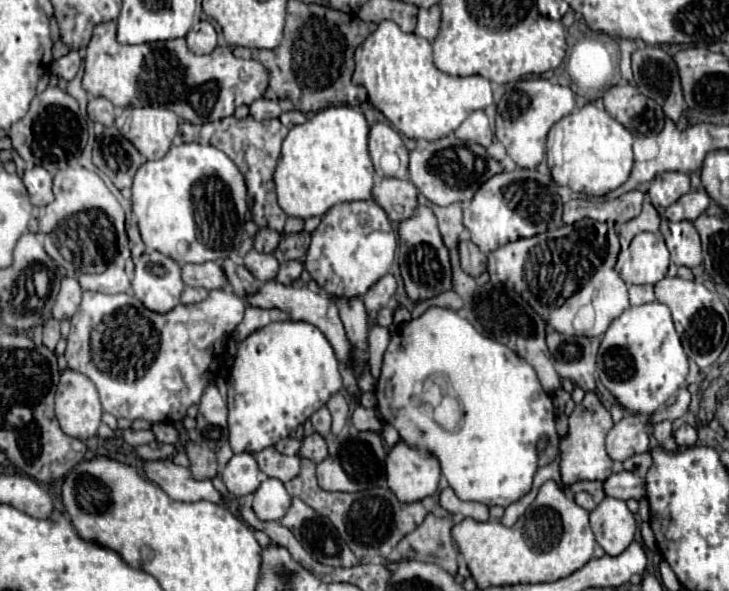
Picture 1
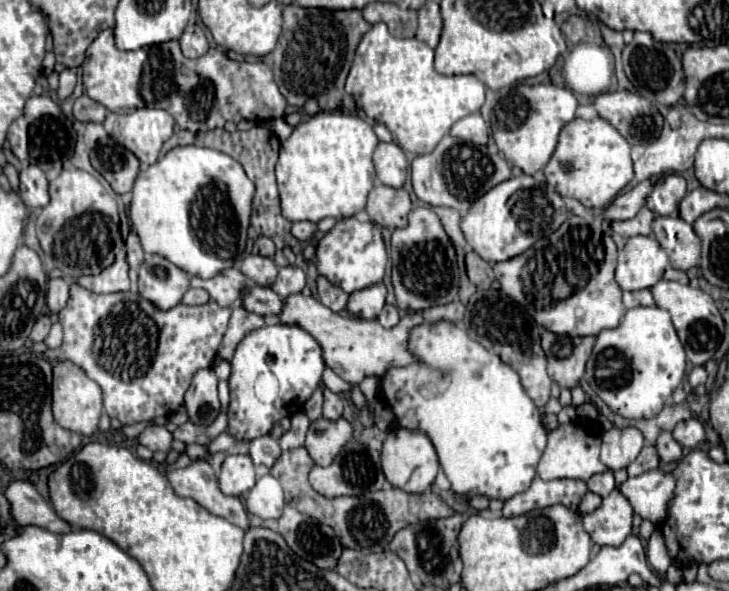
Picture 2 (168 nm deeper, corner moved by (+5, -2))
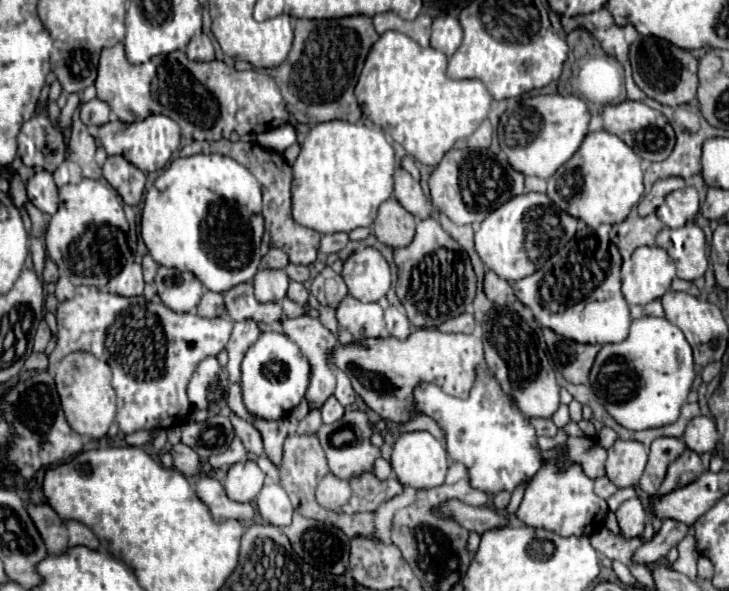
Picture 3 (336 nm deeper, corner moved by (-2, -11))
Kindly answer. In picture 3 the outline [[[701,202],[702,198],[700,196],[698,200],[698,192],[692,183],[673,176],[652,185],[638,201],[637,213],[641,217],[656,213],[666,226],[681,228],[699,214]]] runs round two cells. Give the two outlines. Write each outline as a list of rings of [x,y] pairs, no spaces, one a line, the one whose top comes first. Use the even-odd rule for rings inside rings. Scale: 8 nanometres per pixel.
[[[677,176],[658,180],[652,185],[651,190],[646,192],[638,201],[638,215],[644,217],[648,216],[648,214],[655,213],[657,208],[664,203],[666,196],[668,196],[670,192],[679,190],[679,188],[685,188],[688,183],[688,181]]]
[[[688,183],[685,188],[674,190],[666,196],[664,203],[657,208],[658,219],[662,220],[670,228],[681,228],[687,221],[694,220],[695,215],[699,214],[700,203],[698,192]]]

